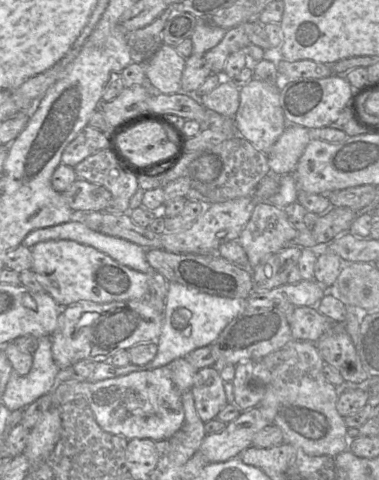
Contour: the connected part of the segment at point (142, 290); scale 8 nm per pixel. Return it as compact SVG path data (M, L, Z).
M46 240L34 245L31 251L33 256L32 270L40 278L45 291L60 306L67 306L80 301L104 304L115 301L140 300L148 296L152 272L142 273L129 268L92 246L72 240Z

